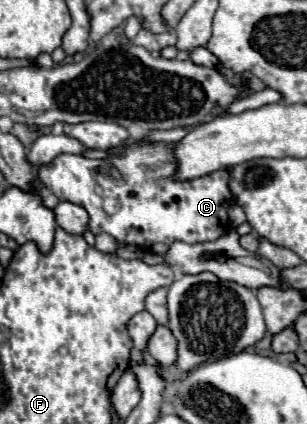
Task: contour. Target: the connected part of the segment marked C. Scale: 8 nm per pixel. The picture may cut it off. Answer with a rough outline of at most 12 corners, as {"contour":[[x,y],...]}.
{"contour":[[164,144],[38,168],[94,234],[164,254],[226,232],[228,172],[176,184]]}

